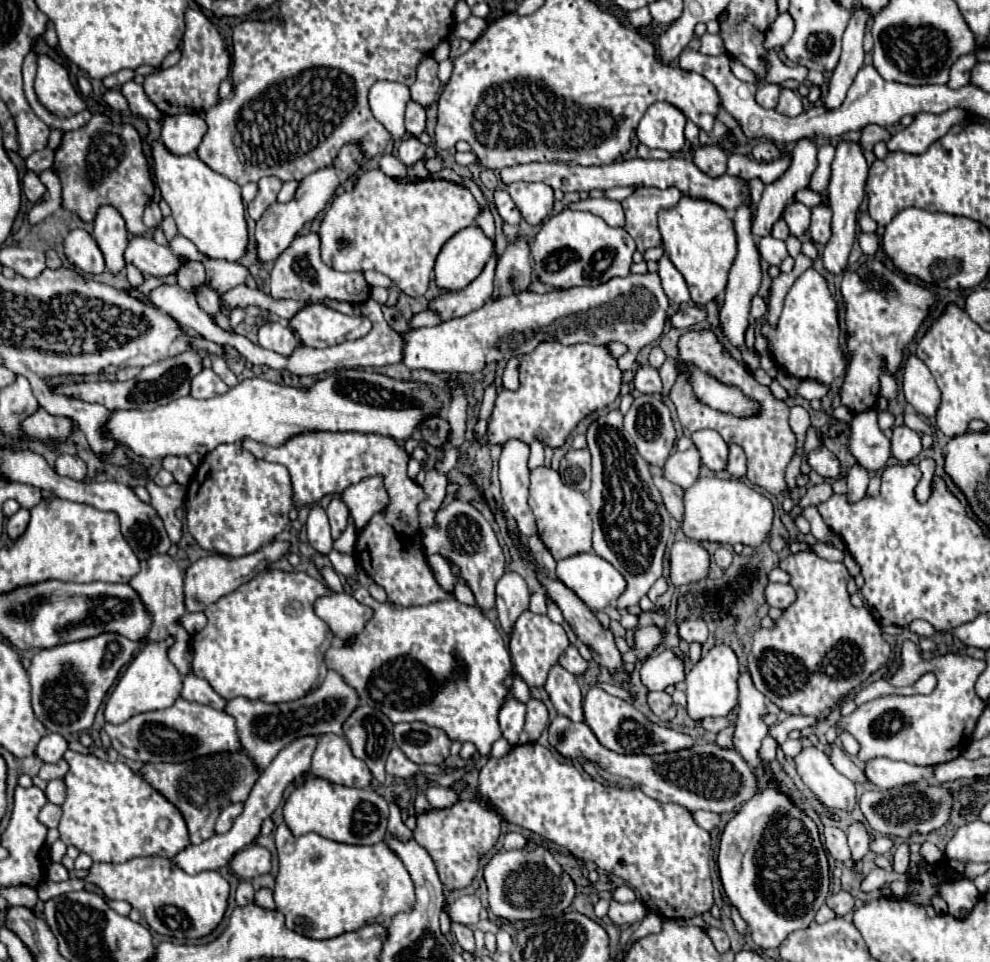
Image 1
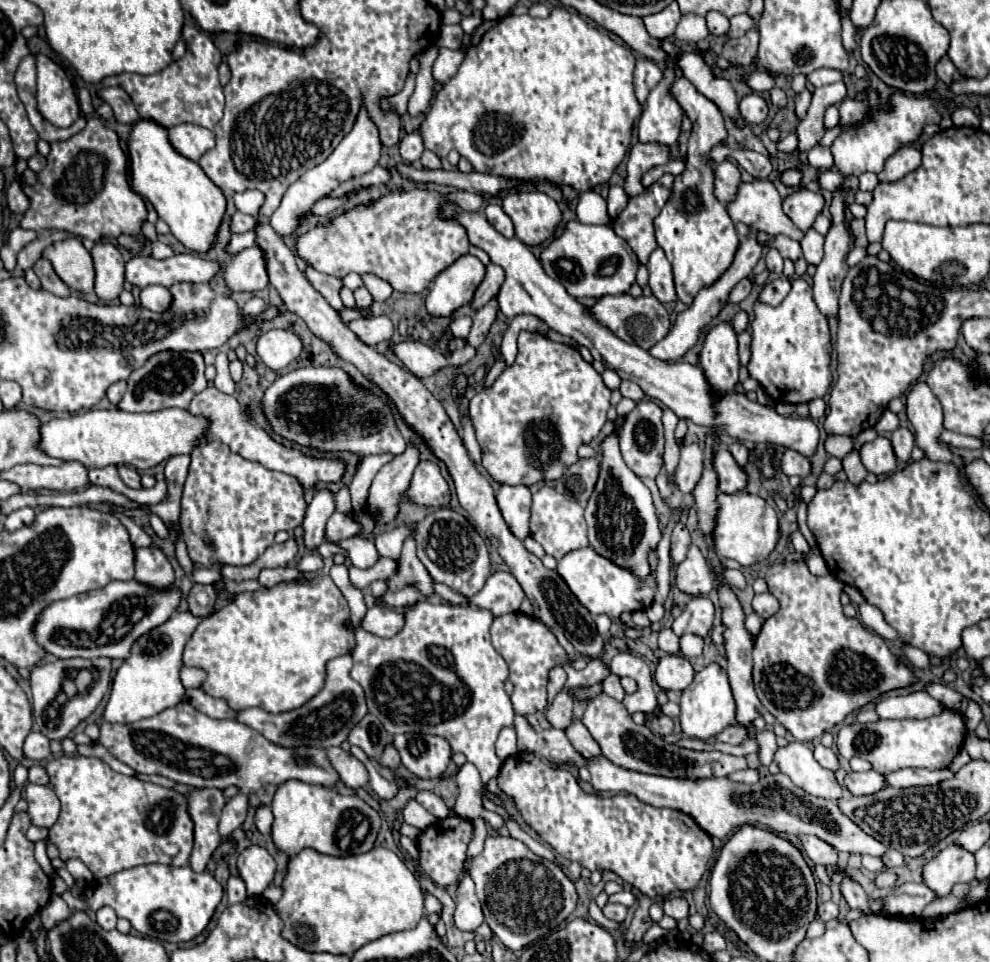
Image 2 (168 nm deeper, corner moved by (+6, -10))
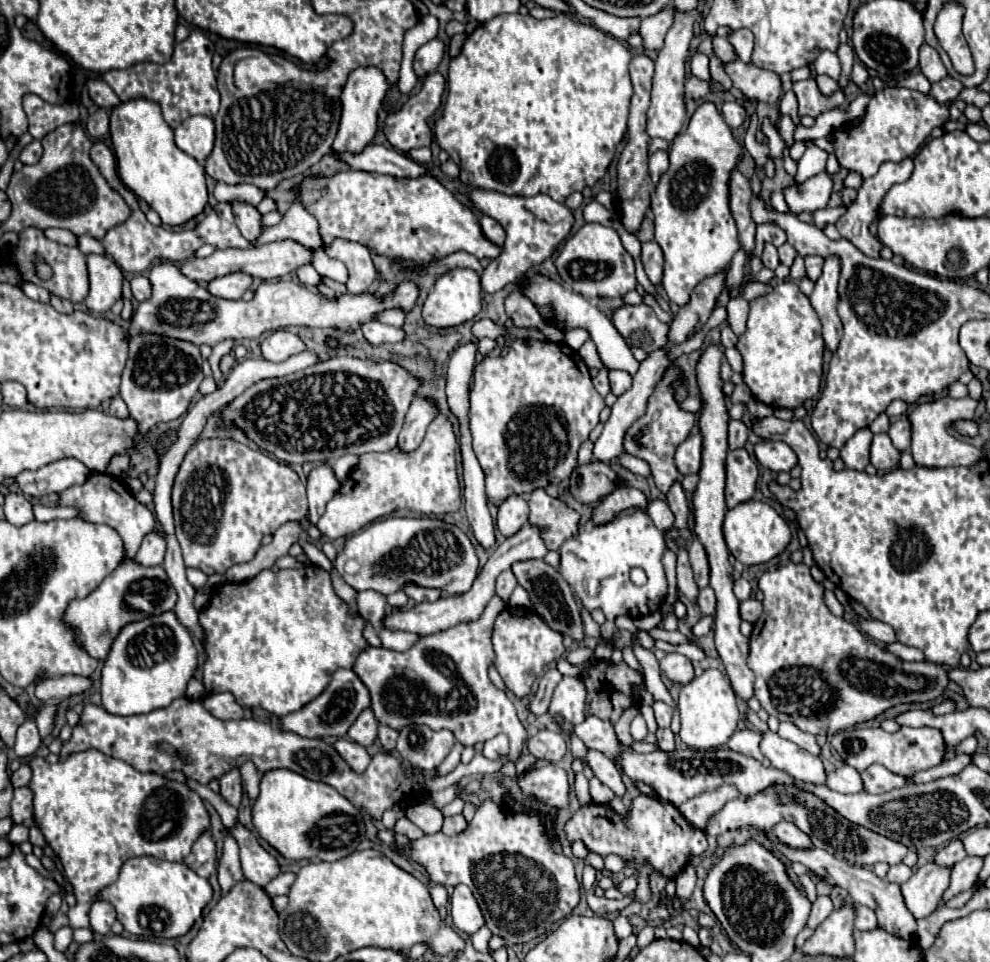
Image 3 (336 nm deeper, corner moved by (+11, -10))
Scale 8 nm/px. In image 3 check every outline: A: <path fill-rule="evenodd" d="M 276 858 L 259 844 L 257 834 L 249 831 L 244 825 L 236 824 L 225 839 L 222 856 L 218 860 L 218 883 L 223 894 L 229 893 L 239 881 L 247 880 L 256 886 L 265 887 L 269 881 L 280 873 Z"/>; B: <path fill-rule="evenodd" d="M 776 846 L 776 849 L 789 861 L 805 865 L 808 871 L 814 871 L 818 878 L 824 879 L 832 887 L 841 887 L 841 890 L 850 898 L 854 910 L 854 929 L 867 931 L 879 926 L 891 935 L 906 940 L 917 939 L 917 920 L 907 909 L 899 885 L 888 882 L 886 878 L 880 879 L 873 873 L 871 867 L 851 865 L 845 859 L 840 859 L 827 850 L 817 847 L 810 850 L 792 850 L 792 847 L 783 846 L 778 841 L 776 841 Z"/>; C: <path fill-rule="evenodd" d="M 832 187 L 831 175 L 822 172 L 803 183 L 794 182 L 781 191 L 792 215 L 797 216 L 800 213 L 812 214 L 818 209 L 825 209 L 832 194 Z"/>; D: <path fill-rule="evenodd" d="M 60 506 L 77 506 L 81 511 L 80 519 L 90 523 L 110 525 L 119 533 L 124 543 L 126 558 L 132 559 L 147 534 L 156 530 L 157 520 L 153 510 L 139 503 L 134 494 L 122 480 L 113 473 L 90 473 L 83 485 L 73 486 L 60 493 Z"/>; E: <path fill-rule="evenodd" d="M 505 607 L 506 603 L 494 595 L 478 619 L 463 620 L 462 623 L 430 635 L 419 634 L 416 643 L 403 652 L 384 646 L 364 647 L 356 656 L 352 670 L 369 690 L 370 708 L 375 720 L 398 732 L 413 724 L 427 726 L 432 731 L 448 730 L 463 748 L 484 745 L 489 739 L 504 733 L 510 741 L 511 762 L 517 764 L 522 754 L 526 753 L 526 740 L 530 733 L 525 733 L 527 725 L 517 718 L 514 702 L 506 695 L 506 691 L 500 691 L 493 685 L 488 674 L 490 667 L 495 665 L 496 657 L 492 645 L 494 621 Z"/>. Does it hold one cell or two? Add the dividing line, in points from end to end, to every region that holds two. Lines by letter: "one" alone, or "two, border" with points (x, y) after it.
A: two, border (229, 834), (237, 844), (239, 864), (244, 879)
B: two, border (851, 903), (854, 901), (868, 906), (874, 912), (878, 925)
C: one
D: one
E: one

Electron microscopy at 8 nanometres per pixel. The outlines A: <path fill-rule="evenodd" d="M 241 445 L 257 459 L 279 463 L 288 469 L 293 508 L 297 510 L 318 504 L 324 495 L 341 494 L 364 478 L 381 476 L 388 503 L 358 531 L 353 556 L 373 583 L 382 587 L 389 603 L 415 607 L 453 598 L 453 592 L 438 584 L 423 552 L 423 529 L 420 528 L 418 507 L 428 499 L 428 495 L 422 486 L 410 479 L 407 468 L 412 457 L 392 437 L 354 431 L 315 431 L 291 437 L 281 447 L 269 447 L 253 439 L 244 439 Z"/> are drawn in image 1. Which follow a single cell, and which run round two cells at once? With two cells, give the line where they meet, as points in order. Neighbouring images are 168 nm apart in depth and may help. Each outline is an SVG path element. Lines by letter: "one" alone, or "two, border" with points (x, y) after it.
A: one

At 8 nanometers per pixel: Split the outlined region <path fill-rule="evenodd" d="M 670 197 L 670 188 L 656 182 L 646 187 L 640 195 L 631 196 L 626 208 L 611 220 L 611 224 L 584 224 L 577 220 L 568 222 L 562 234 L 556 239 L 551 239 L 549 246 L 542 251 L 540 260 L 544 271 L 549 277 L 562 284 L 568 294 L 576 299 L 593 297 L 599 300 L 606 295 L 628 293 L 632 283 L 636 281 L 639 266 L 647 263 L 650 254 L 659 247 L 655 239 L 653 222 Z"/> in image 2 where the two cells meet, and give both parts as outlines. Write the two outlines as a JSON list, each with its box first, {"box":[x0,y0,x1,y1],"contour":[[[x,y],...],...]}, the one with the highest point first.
[{"box":[611,182,670,264],"contour":[[[657,182],[652,183],[649,187],[646,187],[644,192],[640,195],[631,196],[626,208],[624,208],[615,219],[611,220],[612,229],[615,231],[616,235],[626,241],[632,249],[632,252],[637,255],[640,264],[647,263],[650,254],[659,247],[655,239],[655,227],[653,222],[656,216],[661,213],[662,207],[664,207],[664,204],[667,203],[670,197],[670,188],[659,185]]]},{"box":[540,220,641,300],"contour":[[[577,220],[568,222],[562,234],[556,239],[551,239],[549,246],[543,249],[540,260],[547,275],[556,279],[568,291],[568,294],[576,299],[593,297],[599,300],[606,295],[614,296],[628,293],[632,283],[636,281],[637,271],[641,265],[637,255],[632,252],[622,237],[616,235],[611,224],[584,224]]]}]

